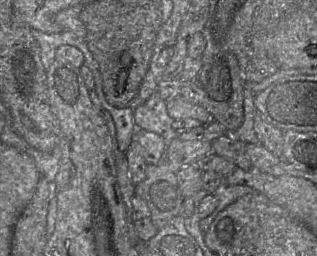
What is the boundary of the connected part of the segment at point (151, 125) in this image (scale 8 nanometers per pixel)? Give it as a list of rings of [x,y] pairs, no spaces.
[[[157,91],[143,104],[134,109],[134,123],[137,129],[155,132],[164,138],[166,143],[176,138],[173,129],[174,119],[167,112],[166,101],[162,100]]]

